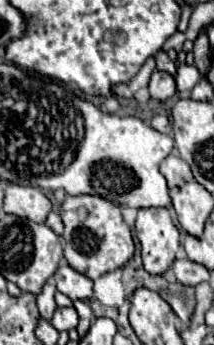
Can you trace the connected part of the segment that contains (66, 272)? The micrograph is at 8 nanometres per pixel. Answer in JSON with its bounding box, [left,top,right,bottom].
[53,263,93,299]

